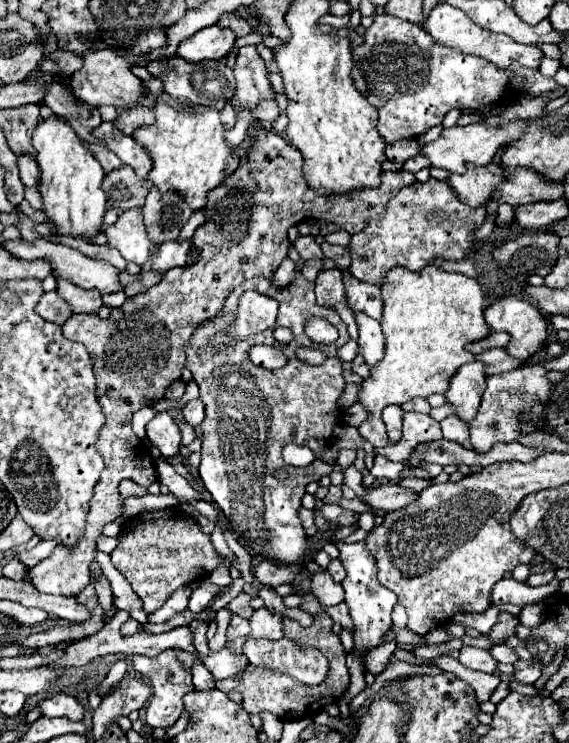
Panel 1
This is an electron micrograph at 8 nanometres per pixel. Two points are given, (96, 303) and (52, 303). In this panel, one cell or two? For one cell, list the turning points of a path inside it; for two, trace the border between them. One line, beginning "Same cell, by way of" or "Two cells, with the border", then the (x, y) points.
Two cells, with the border (55, 290), (61, 297), (63, 297), (64, 300), (66, 300), (68, 306), (71, 306), (73, 314)

